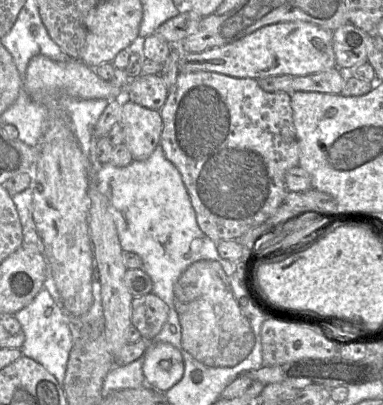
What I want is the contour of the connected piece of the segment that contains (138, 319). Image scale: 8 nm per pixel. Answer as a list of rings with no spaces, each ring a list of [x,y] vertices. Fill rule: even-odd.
[[[153,293],[132,300],[131,322],[142,338],[152,341],[167,321],[169,306]]]

